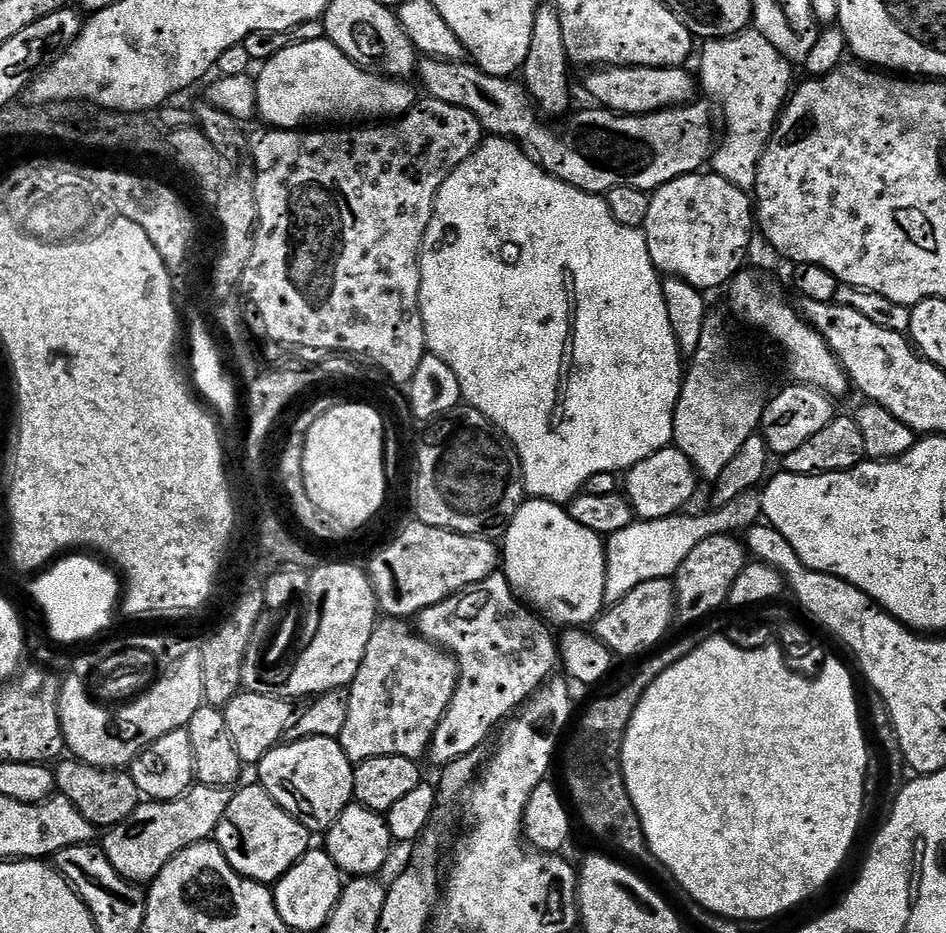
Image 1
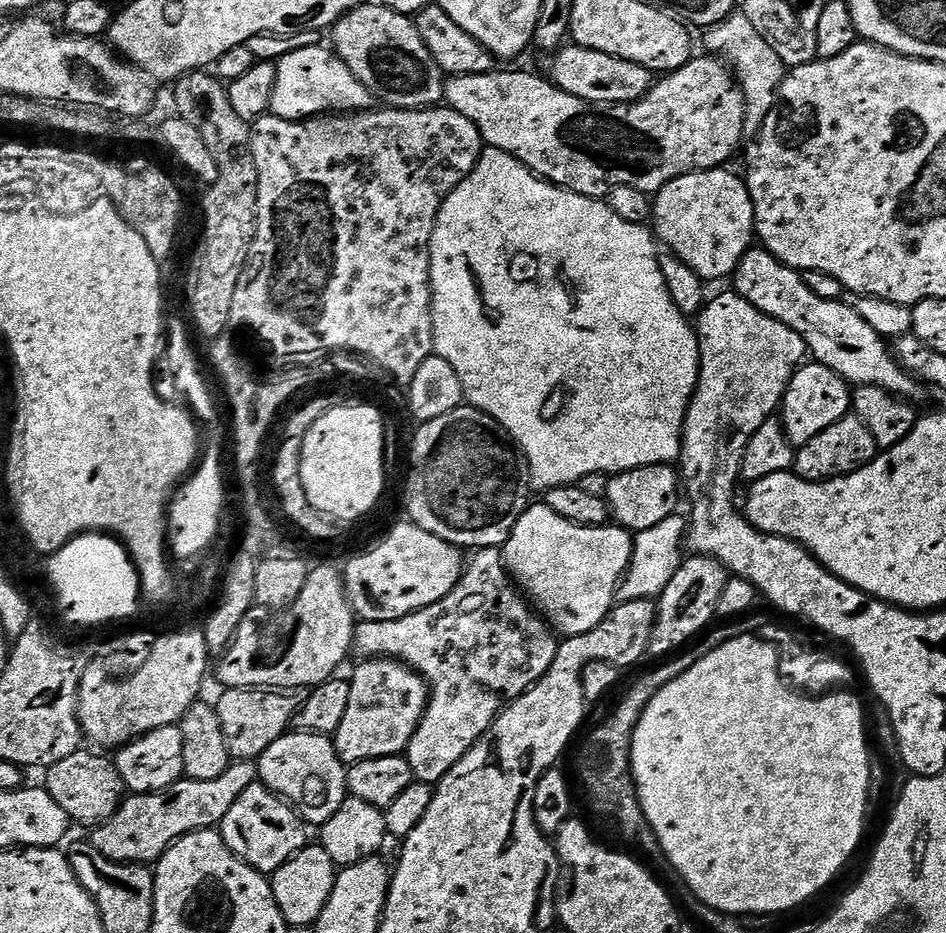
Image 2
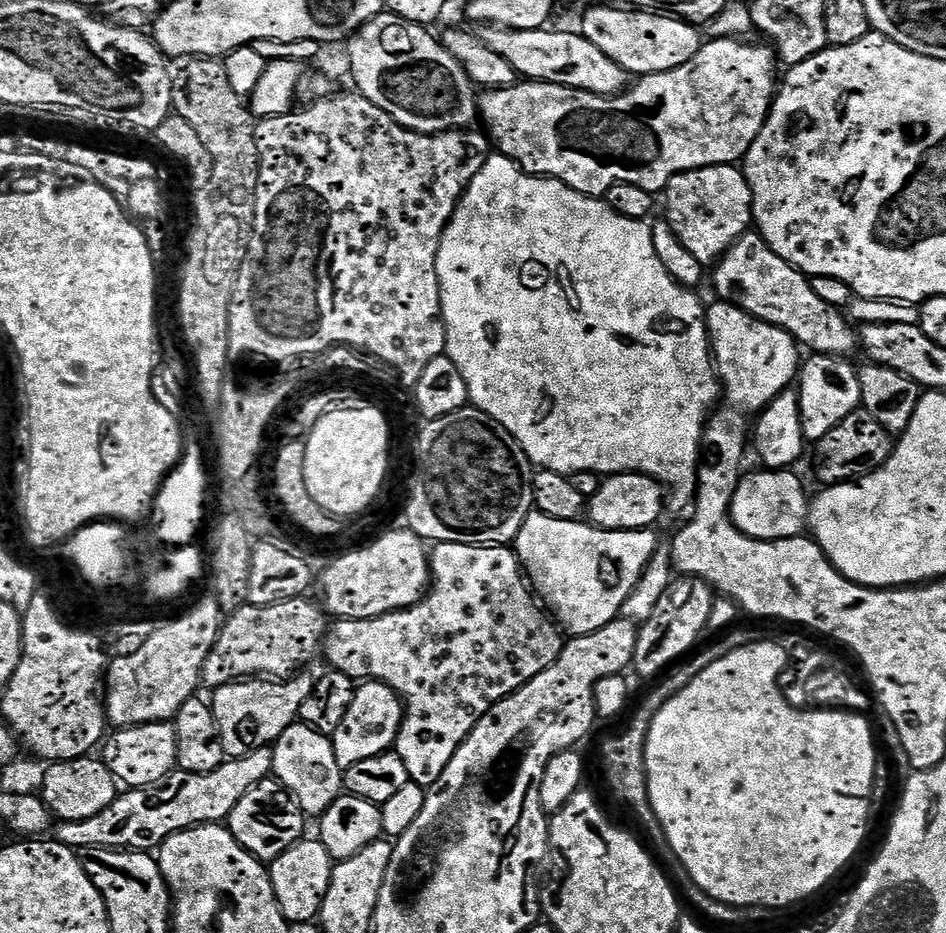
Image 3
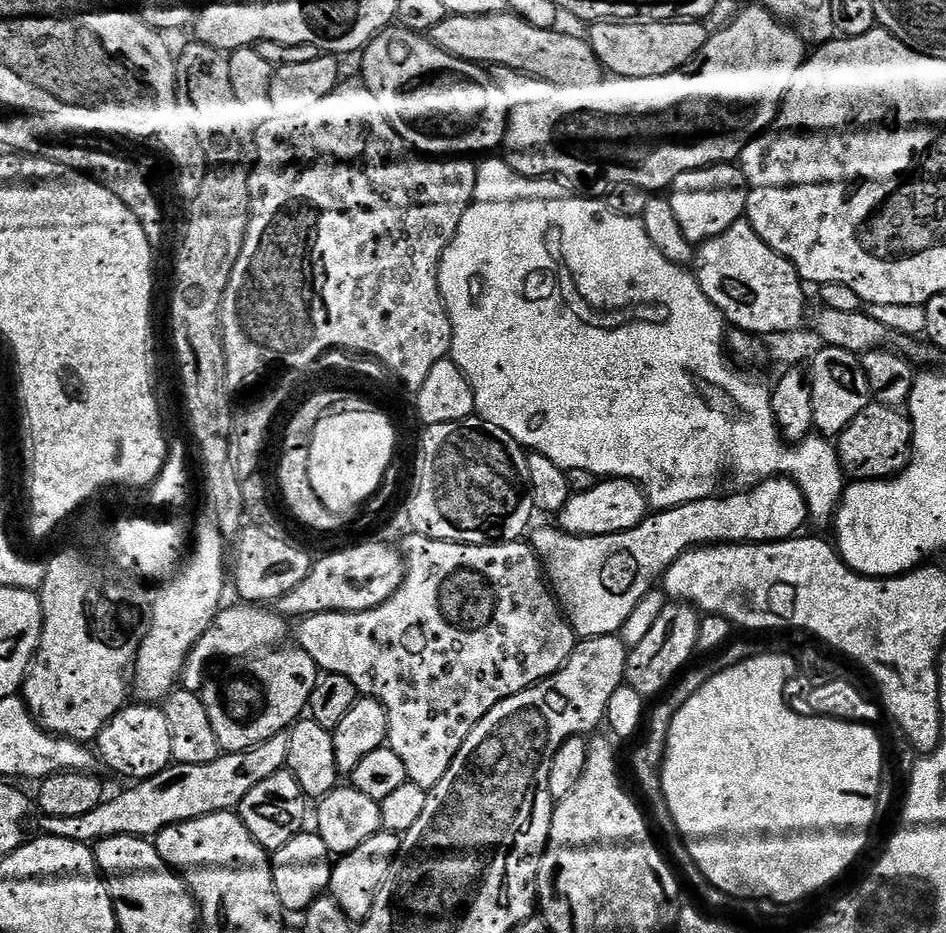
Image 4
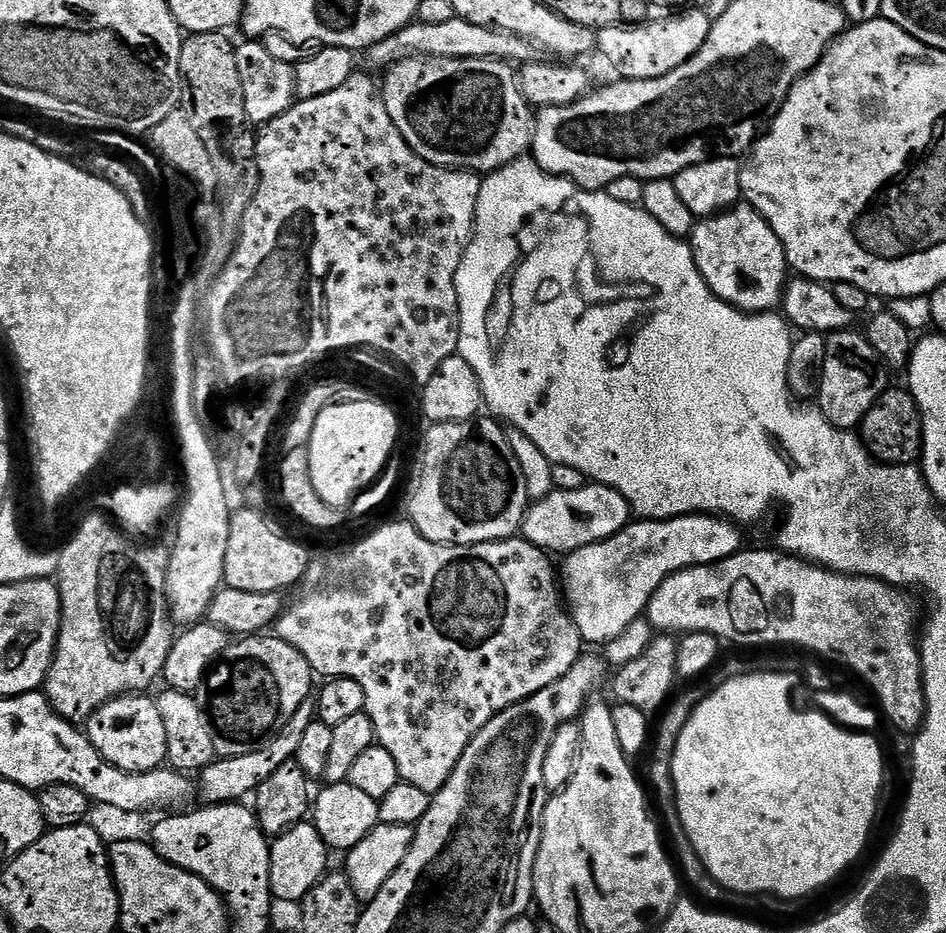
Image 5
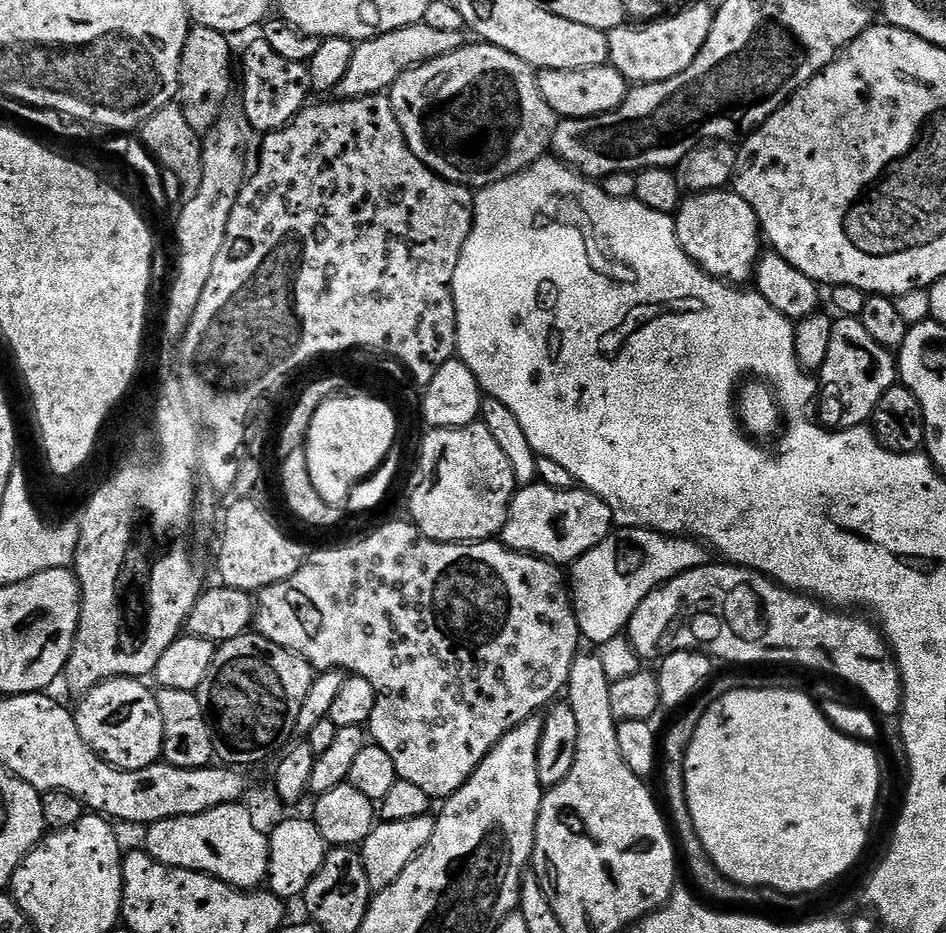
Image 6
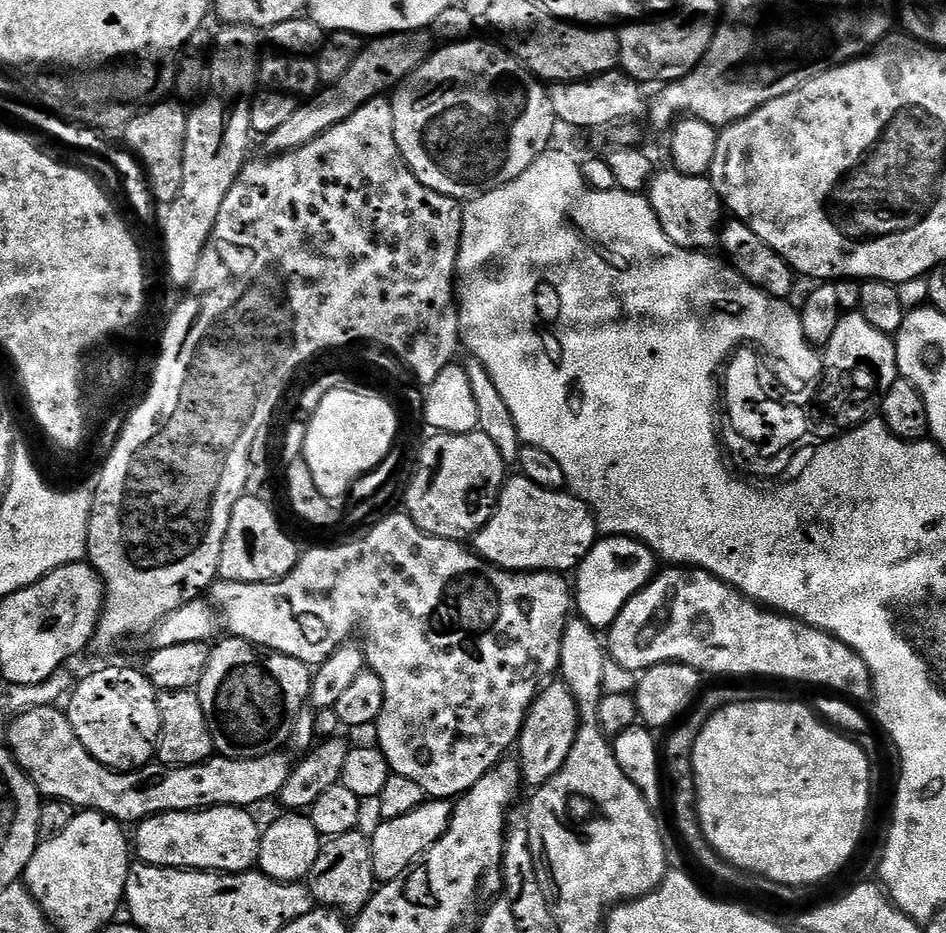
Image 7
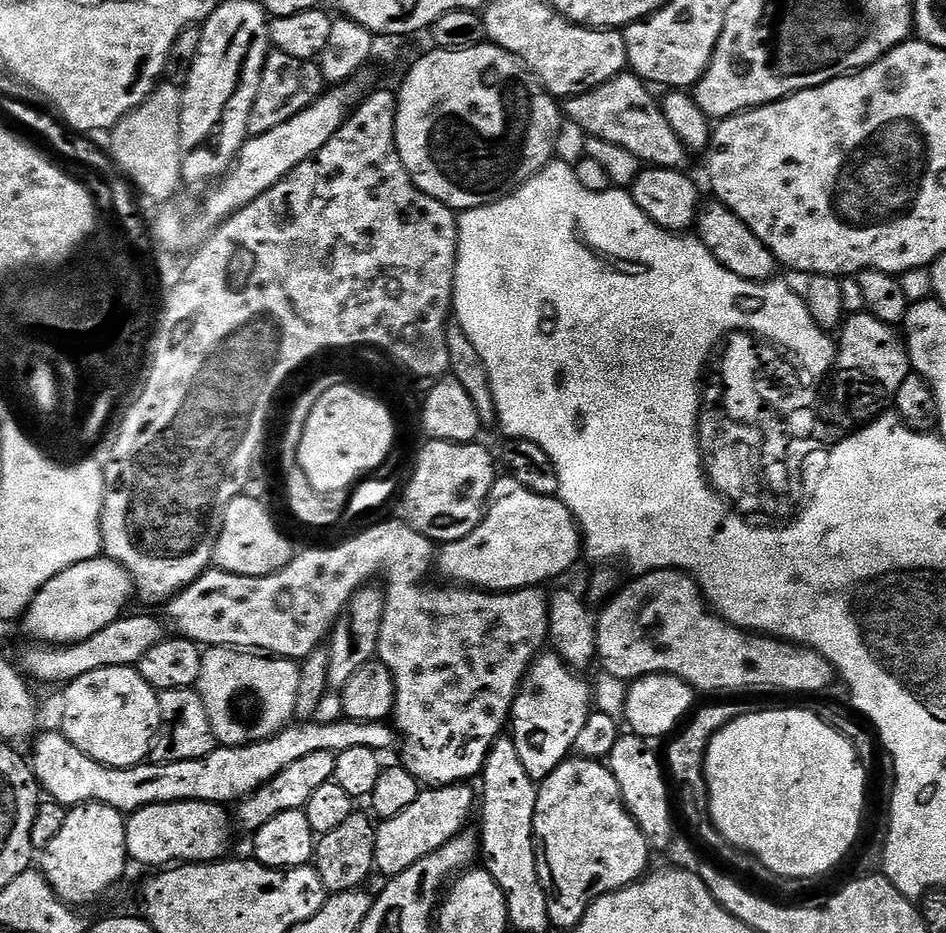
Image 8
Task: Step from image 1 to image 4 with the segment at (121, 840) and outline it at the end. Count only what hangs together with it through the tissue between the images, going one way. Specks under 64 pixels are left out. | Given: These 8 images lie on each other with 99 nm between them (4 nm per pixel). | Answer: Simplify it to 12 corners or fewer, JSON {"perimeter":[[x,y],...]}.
{"perimeter":[[288,732],[206,766],[173,763],[45,836],[91,845],[239,809],[285,771]]}

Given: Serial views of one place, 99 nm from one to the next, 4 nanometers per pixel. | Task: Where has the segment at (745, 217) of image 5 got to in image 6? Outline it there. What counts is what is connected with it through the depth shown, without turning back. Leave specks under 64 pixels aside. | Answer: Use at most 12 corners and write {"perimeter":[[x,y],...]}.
{"perimeter":[[734,190],[681,199],[682,250],[715,280],[744,286],[760,223]]}

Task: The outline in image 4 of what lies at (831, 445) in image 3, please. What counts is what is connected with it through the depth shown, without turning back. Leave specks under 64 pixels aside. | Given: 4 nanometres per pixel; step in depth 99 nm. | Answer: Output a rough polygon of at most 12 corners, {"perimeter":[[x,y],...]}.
{"perimeter":[[870,402],[835,437],[849,481],[899,476],[907,411]]}

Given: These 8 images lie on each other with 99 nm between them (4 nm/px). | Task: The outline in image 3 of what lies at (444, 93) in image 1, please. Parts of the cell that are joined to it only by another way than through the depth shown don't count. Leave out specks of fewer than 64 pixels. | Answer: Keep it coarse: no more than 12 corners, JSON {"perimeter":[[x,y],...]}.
{"perimeter":[[712,38],[618,96],[489,88],[491,143],[583,196],[736,164],[771,47]]}

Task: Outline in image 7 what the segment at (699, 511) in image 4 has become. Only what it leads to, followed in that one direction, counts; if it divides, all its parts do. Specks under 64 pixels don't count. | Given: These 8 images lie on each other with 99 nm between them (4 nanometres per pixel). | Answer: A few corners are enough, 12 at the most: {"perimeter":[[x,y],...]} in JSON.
{"perimeter":[[604,536],[575,569],[574,608],[607,630],[657,575],[630,536]]}

